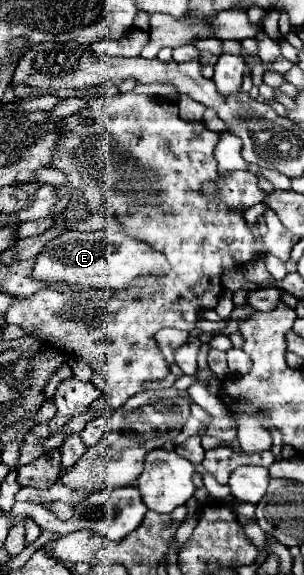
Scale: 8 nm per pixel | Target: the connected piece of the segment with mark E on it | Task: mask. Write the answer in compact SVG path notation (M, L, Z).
M70 230L56 240L50 240L36 256L32 276L44 282L66 282L90 288L126 290L138 278L160 276L168 268L168 260L162 252L156 252L148 244L134 240L122 232L76 232Z

